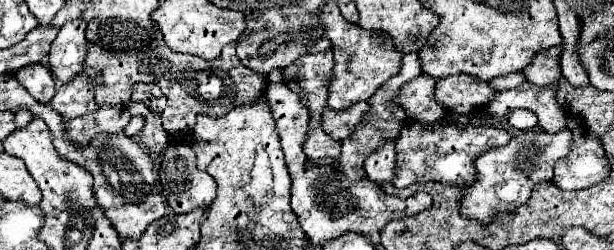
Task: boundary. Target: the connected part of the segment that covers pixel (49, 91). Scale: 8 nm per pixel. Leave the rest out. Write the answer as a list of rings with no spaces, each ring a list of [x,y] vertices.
[[[33,64],[33,66],[23,66],[21,70],[17,70],[17,80],[21,82],[21,86],[27,88],[27,92],[37,100],[47,104],[53,94],[57,92],[57,82],[53,80],[51,72],[41,66],[41,64]]]

